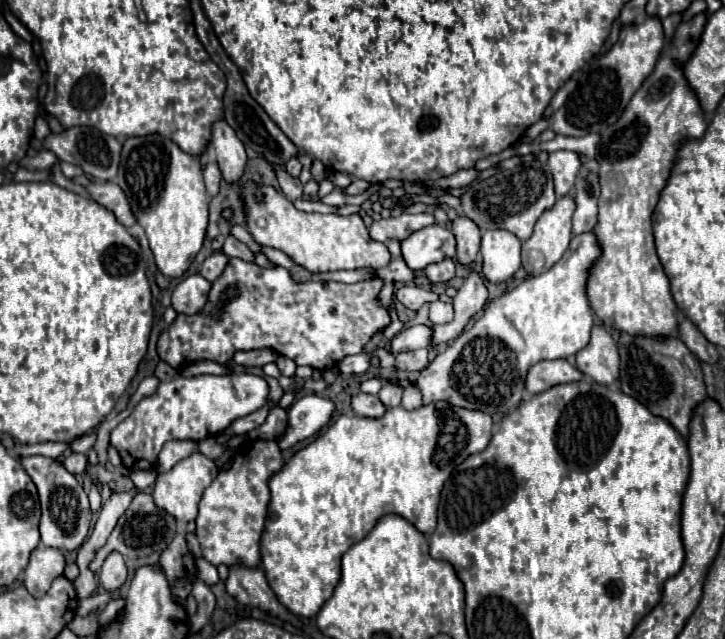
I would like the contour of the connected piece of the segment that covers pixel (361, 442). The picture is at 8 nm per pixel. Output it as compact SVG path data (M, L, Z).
M437 402L437 404L427 404L421 406L417 410L405 410L401 406L397 408L389 408L381 418L361 418L355 414L343 414L339 416L339 420L335 424L331 424L323 434L319 434L311 444L307 444L305 448L301 448L299 452L295 452L295 456L283 464L283 468L271 476L269 480L269 490L271 490L271 502L269 502L269 518L265 522L265 530L261 534L261 566L265 570L265 578L271 586L271 590L275 592L277 600L295 616L301 618L313 618L319 614L321 606L331 598L339 578L341 578L341 556L345 554L345 550L349 550L349 546L353 546L355 542L363 540L369 530L375 526L375 522L385 516L385 514L399 514L405 520L409 520L419 532L423 534L431 534L437 526L437 513L439 506L439 496L443 490L443 482L449 478L449 474L453 472L453 468L457 464L461 464L467 456L481 452L489 440L491 440L491 416L479 410L465 410L465 408L457 408L453 404L447 402Z

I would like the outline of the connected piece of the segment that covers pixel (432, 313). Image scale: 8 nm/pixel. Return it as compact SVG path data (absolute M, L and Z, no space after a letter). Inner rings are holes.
M433 302L431 308L429 308L429 320L433 324L447 324L453 320L453 304L447 304L447 302Z

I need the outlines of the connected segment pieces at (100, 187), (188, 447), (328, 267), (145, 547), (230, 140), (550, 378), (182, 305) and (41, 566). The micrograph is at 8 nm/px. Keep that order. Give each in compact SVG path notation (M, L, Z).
M91 182L89 184L89 196L99 202L101 206L105 206L107 210L111 210L117 220L123 224L123 226L133 226L137 220L131 212L131 206L127 204L127 196L125 192L115 184L115 182Z
M171 440L171 442L163 444L163 448L159 452L159 460L155 464L155 472L171 470L179 460L187 458L195 450L197 450L195 442L191 442L191 440Z
M253 180L239 182L239 196L243 200L245 222L249 234L261 246L271 246L285 252L291 260L309 272L333 272L333 270L355 270L355 268L385 268L391 254L383 242L369 236L359 214L317 214L301 212L273 186L255 184Z
M137 492L127 508L127 512L119 518L115 530L111 532L111 536L107 538L107 544L95 554L95 558L91 560L89 568L91 572L99 572L101 566L103 566L103 560L107 558L109 552L113 550L119 550L123 556L127 558L139 558L139 556L149 556L153 552L163 552L171 540L175 538L177 534L177 522L171 514L163 512L155 502L153 502L153 496L151 494L145 494L145 492Z
M217 120L211 132L211 146L215 150L215 160L227 182L235 182L247 164L247 154L243 142L235 136L235 130L225 122Z
M543 360L531 366L525 388L529 394L539 394L539 392L545 392L547 388L553 388L555 384L567 384L581 378L585 376L567 360Z
M191 274L191 276L183 278L175 286L173 296L171 296L171 304L173 304L175 312L179 312L179 314L199 312L207 300L209 288L211 288L211 282L207 282L199 274Z
M37 546L25 568L25 586L33 596L43 596L51 582L63 574L65 558L57 548Z

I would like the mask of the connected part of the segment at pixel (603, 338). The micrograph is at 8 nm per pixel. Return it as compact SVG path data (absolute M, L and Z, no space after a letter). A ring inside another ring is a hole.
M593 326L589 344L577 352L577 368L599 384L611 384L619 378L617 344L609 330Z

